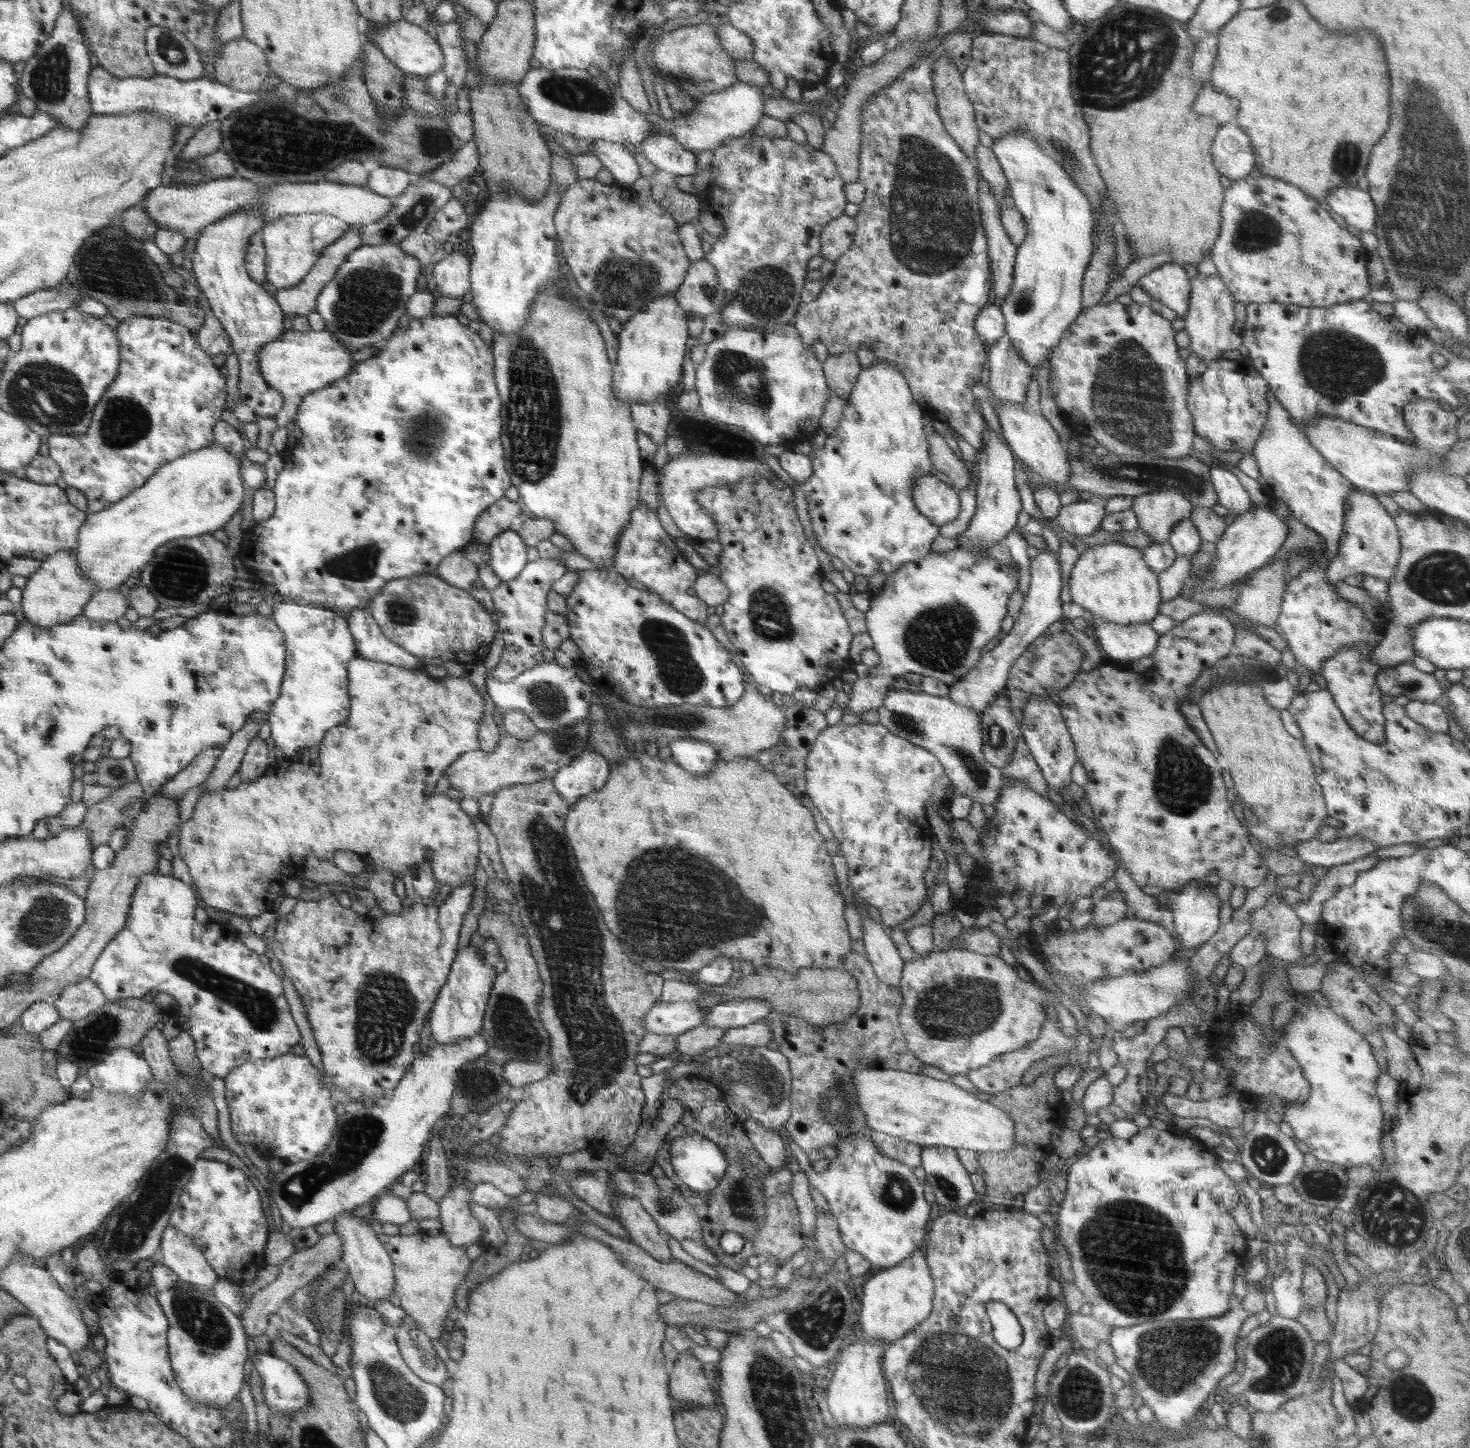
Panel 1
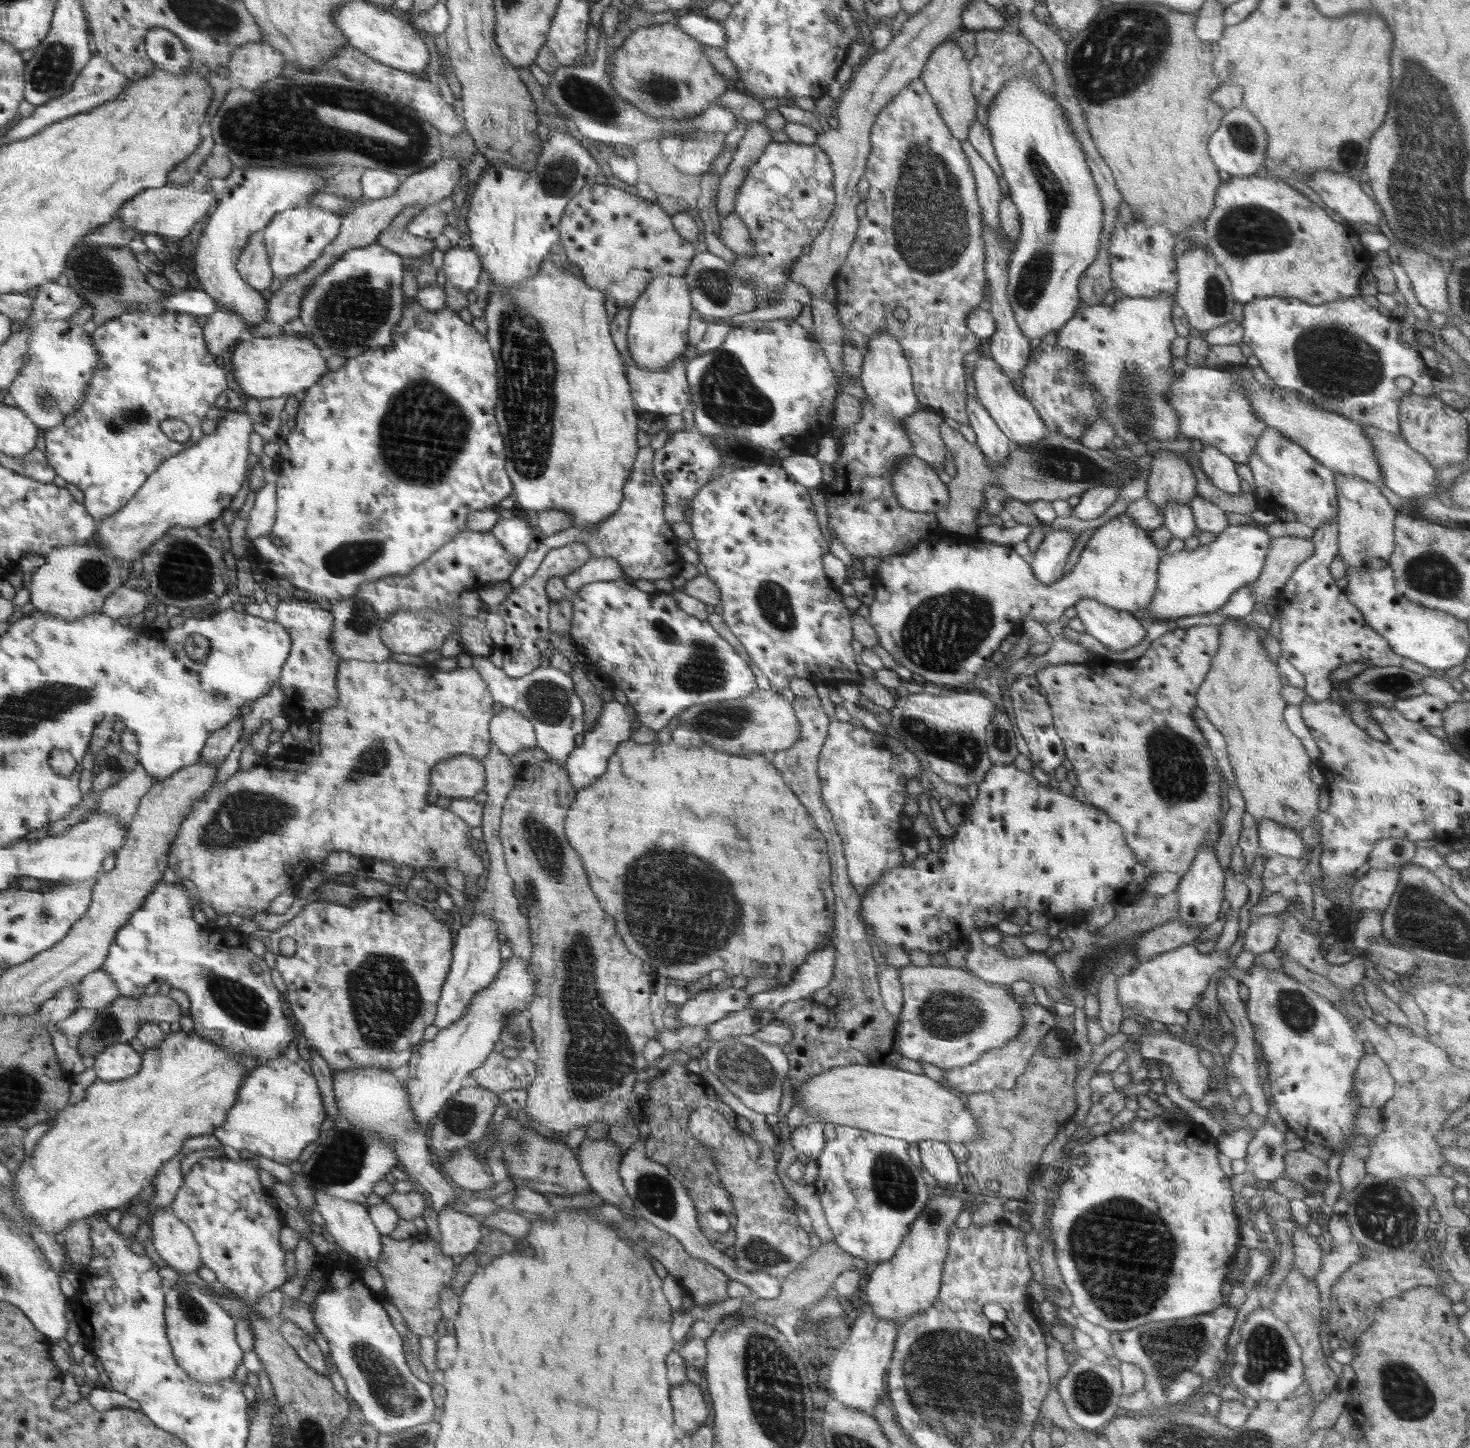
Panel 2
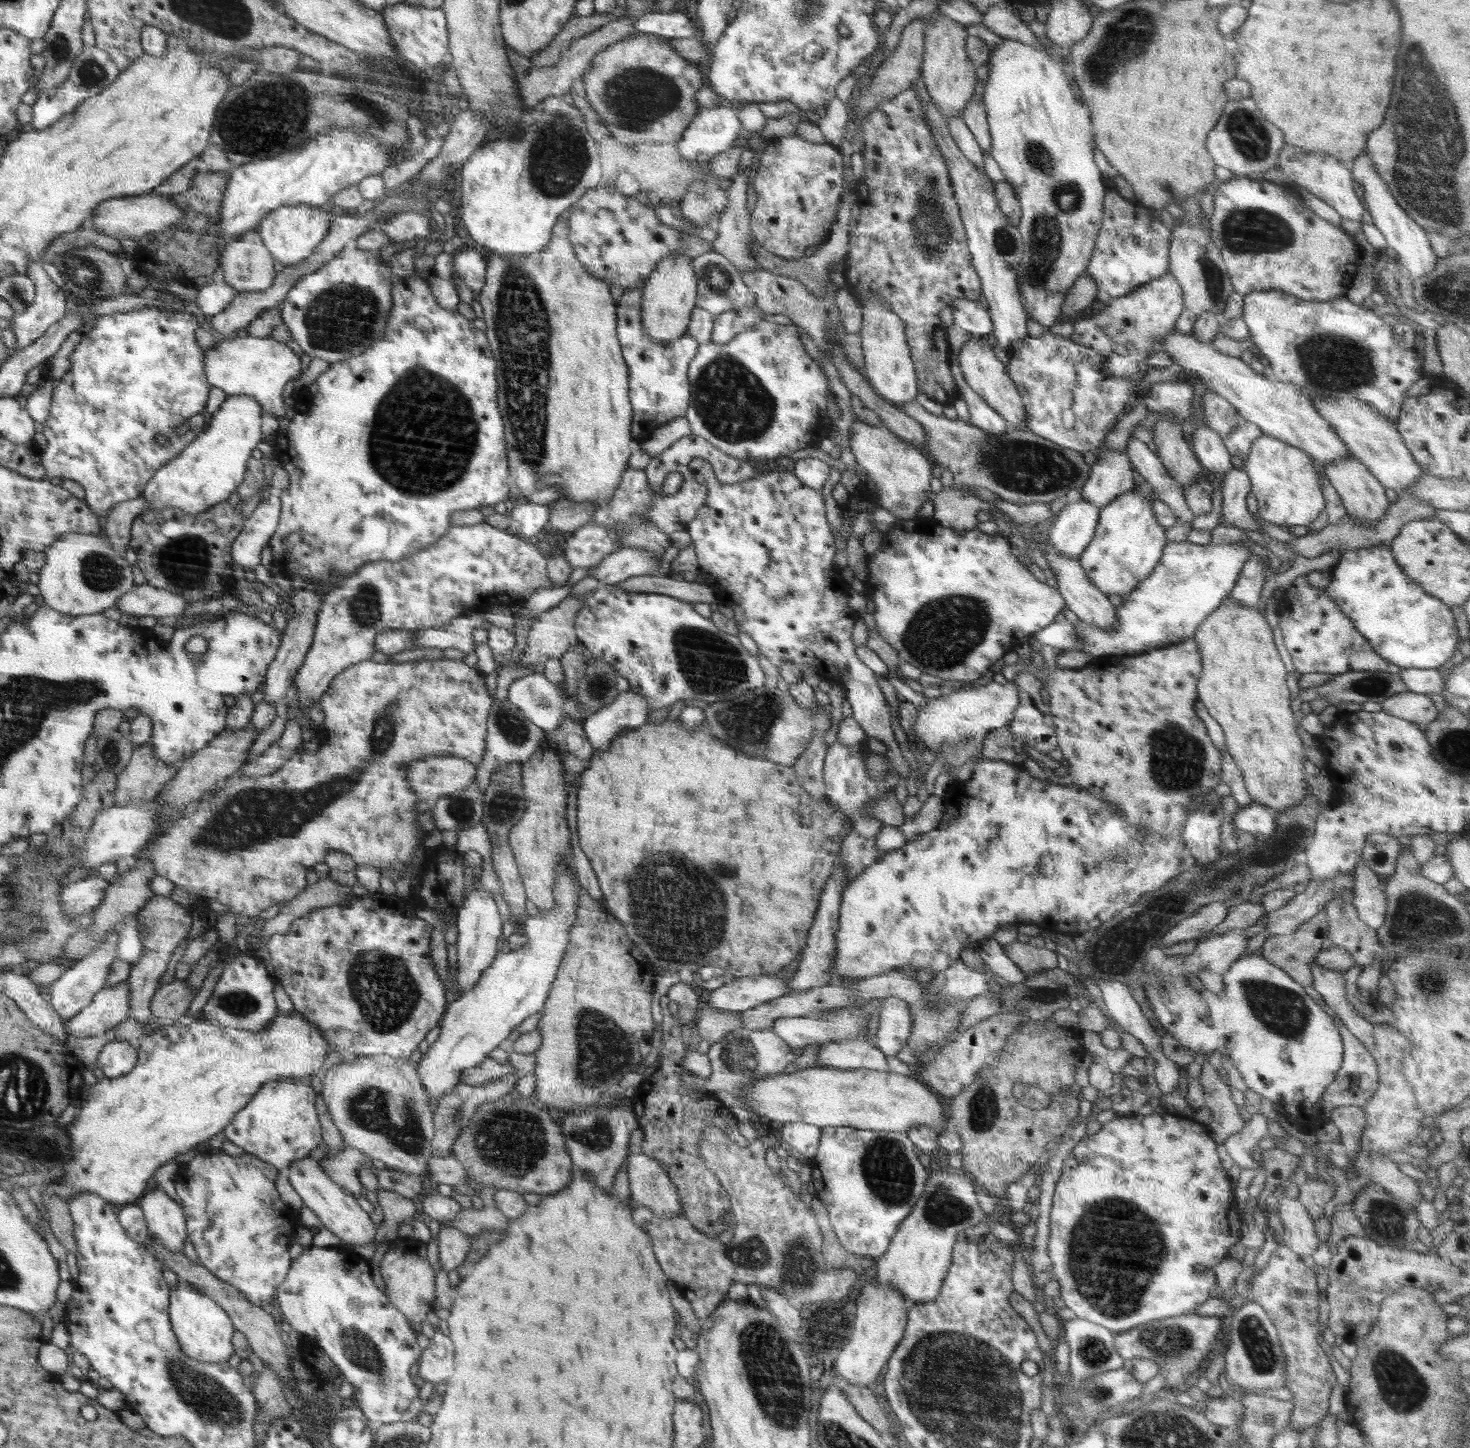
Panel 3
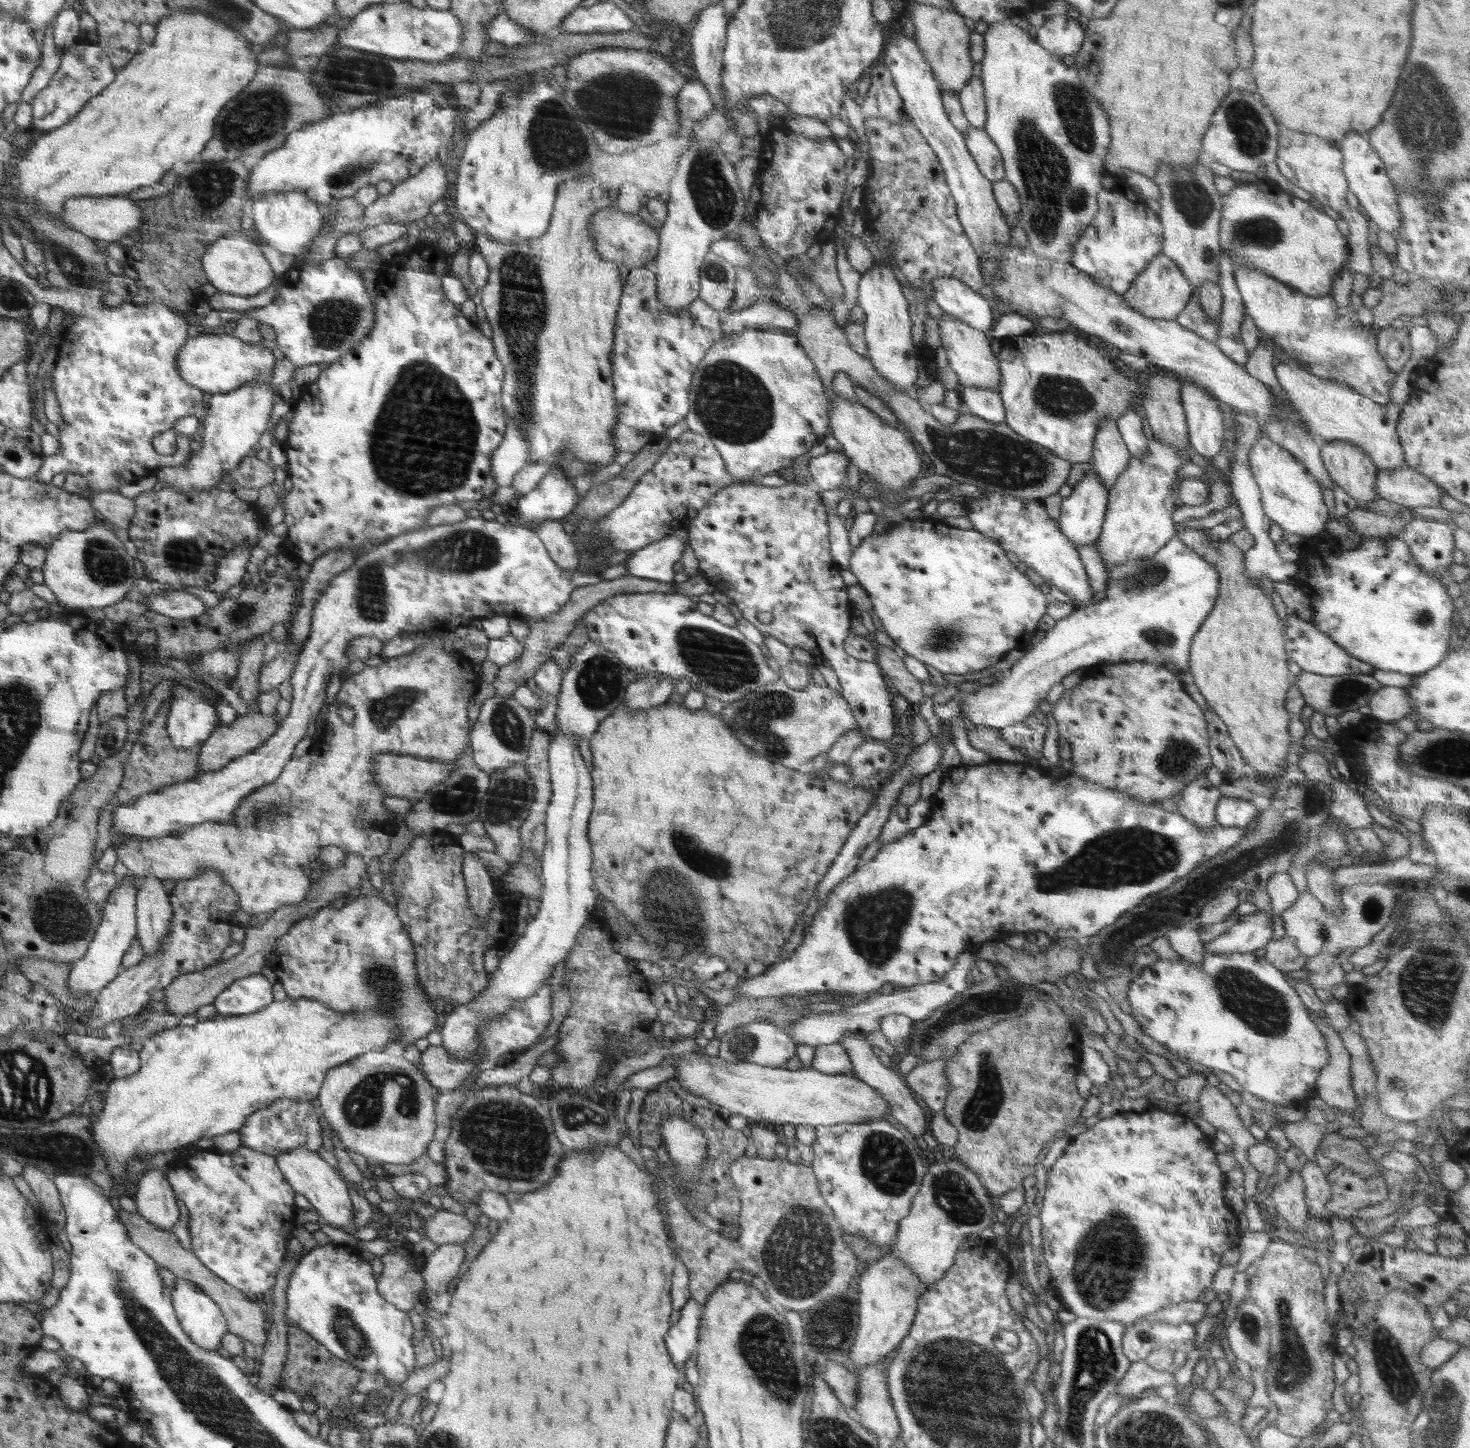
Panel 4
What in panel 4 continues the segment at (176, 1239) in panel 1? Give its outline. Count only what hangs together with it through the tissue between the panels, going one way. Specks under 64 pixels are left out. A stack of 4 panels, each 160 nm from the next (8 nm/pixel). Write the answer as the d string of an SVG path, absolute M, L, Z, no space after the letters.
M159 1167L144 1168L135 1198L137 1213L165 1231L178 1222L178 1206L168 1179Z

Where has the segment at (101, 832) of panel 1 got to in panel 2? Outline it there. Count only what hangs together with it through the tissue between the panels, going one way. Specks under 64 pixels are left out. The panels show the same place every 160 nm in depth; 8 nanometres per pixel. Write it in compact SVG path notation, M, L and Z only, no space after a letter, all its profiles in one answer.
M138 763L119 783L100 792L96 812L102 816L114 816L124 828L128 828L143 797L155 783L155 777Z

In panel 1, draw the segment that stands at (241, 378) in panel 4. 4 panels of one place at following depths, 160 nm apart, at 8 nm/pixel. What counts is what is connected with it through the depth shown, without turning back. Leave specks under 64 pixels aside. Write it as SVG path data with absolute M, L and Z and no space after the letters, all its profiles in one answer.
M312 329L309 332L288 331L280 339L264 347L259 354L262 375L268 386L279 390L285 398L282 410L276 415L278 428L295 420L304 396L338 383L355 370L356 362L353 363L351 354L352 350L340 338L325 329L321 332L314 332Z

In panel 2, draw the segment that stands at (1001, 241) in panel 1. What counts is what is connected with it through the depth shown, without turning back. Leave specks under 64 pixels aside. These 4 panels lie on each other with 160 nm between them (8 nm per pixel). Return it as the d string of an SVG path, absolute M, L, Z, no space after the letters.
M962 141L961 147L973 170L984 225L988 225L993 231L998 232L1000 230L999 204L1000 199L1004 196L998 185L998 177L970 142Z

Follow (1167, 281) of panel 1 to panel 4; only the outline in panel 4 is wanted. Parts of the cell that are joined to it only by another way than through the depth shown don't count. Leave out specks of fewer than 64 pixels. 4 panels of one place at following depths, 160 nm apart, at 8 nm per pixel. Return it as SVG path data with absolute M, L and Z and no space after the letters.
M1102 177L1097 199L1098 212L1072 247L1070 263L1115 293L1124 294L1149 262L1160 254L1163 226L1157 213L1146 205L1144 198L1120 178Z

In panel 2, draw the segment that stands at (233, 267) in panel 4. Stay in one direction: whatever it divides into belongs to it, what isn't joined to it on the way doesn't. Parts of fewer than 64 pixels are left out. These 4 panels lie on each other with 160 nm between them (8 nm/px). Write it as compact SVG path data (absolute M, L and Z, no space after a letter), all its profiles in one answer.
M262 231L255 232L236 264L238 271L247 283L261 292L268 289L274 280L273 270L270 270L270 254L266 254L264 241L262 240Z

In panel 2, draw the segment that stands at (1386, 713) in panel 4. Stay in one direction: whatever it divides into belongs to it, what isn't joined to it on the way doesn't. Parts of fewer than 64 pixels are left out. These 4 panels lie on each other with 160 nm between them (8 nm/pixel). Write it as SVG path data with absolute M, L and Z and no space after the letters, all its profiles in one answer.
M1422 693L1420 696L1394 701L1394 708L1402 713L1404 718L1427 726L1443 725L1443 710L1447 703L1440 697Z

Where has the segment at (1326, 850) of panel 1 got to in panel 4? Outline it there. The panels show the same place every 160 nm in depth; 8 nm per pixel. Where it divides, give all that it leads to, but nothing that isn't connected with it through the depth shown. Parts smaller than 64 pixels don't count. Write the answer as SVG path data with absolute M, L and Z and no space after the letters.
M1222 797L1216 810L1218 825L1251 828L1259 816L1252 801Z

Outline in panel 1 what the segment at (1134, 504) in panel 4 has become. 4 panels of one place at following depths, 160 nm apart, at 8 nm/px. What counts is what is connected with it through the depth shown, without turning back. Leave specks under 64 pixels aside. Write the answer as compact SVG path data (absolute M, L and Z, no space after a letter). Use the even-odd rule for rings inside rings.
M1119 543L1087 547L1070 572L1068 590L1072 602L1090 615L1109 623L1148 623L1159 615L1160 585L1157 574L1148 567L1140 549ZM966 549L942 553L930 551L923 559L900 565L887 576L879 593L872 595L872 604L865 610L867 633L873 640L873 649L879 654L879 663L869 667L869 674L856 680L844 713L860 715L881 707L885 696L898 677L908 672L930 676L951 686L975 667L984 653L982 648L994 636L1001 637L1001 622L1007 613L1010 595L1018 587L1018 571L1000 564L994 557L981 557Z

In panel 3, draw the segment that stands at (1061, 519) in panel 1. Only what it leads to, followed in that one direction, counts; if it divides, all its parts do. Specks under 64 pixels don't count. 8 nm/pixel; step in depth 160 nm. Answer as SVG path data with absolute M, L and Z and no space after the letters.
M1104 450L1100 456L1093 455L1093 467L1086 482L1080 488L1082 499L1101 509L1116 496L1134 486L1132 468L1127 454Z

